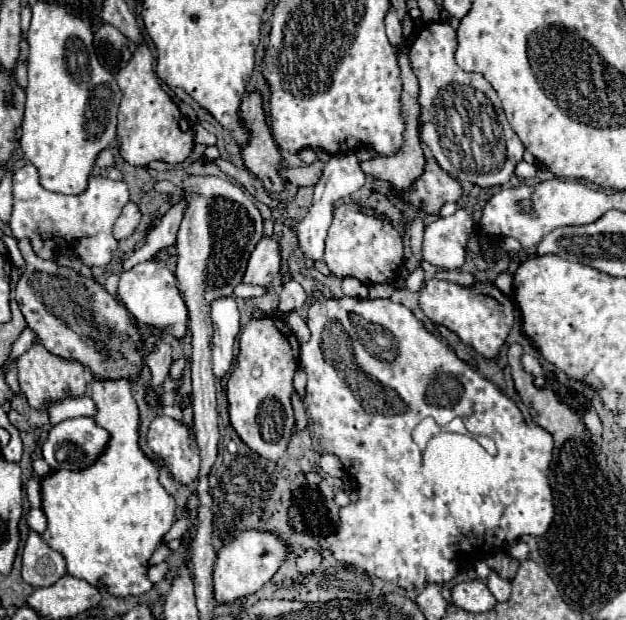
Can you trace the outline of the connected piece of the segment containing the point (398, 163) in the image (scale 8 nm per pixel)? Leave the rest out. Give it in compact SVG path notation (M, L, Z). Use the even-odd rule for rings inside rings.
M403 46L397 48L397 62L399 62L399 68L401 68L401 80L403 80L403 92L401 92L401 118L403 118L403 122L405 122L403 144L401 144L401 148L399 148L393 156L375 154L373 160L361 162L361 170L363 170L367 176L383 178L383 180L391 182L391 186L393 186L395 190L403 190L403 188L411 186L411 182L415 182L415 178L419 178L419 174L423 174L425 154L423 154L421 140L419 140L419 104L417 104L417 92L419 92L419 86L417 86L417 78L415 78L413 70L411 70L411 64L409 64L409 58L407 58Z

